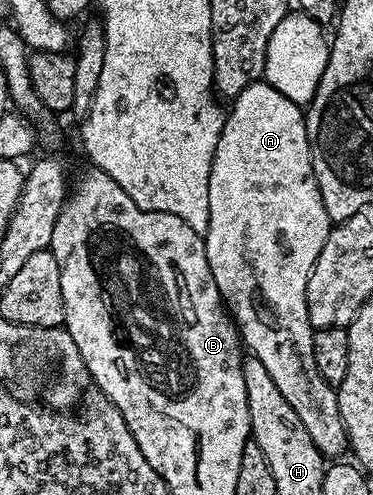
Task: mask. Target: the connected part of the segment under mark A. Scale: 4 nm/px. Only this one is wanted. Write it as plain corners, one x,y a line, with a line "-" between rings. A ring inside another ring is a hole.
263,80
251,82
240,95
231,99
230,106
232,106
232,111
230,109
227,111
224,131
220,133
218,148
214,152
214,160
210,168
210,184
208,185
210,216
208,217
207,231
203,235
206,260
210,260
210,272
214,276
214,284
218,284
218,292
235,321
236,329
240,331
240,337
247,353
251,357
262,360
262,365
265,366
267,374
274,379
278,392
282,392
286,404
290,404
290,408
294,408
298,420
302,420
302,425
306,427
306,433
310,435
310,440
314,440
320,453
324,455
325,459
336,460
343,455
340,454
343,450
345,453
348,446
348,433
344,431
344,425
338,412
337,387
331,386
322,376
322,372
318,372
318,364
314,356
314,340
312,339
314,328
308,323
308,309
306,308
308,274
314,268
314,260
318,260
318,252
322,252
322,244
332,230
334,223
322,204
322,192
318,188
318,180
314,176
312,149
304,123
306,114
302,107
294,104
294,100
286,100
286,96
282,96
282,92
278,92
278,88
274,88

